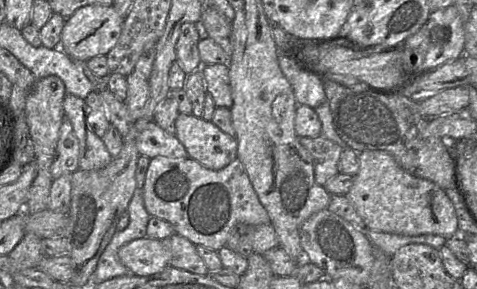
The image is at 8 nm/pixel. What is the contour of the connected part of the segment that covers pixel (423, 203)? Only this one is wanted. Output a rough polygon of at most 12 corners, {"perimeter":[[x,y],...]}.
{"perimeter":[[385,151],[345,196],[368,229],[445,239],[454,204]]}

